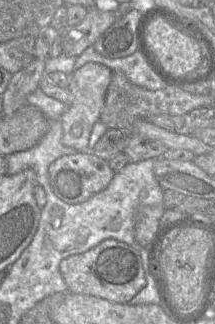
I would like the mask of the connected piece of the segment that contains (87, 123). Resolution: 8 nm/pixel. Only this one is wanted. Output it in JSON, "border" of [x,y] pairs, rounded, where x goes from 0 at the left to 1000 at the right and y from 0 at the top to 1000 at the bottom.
{"border":[[[409,191],[321,235],[316,278],[330,287],[330,321],[312,327],[279,364],[293,395],[288,444],[395,469],[433,386],[460,373],[484,330],[493,284],[512,259],[521,219],[460,194]]]}

